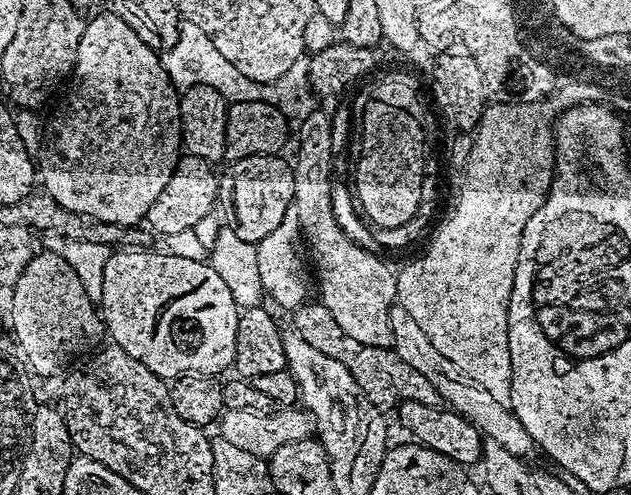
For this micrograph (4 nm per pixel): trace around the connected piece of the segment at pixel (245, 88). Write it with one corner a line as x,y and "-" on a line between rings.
187,23
180,30
177,45
166,48
162,52
163,68
171,79
171,84
177,89
196,87
197,85
209,85
221,93
228,104
240,103
241,101
257,101
263,99
265,93
264,84
257,81
249,81
249,77
243,76
237,70
237,65
233,61
228,61
219,52
217,45
197,25

